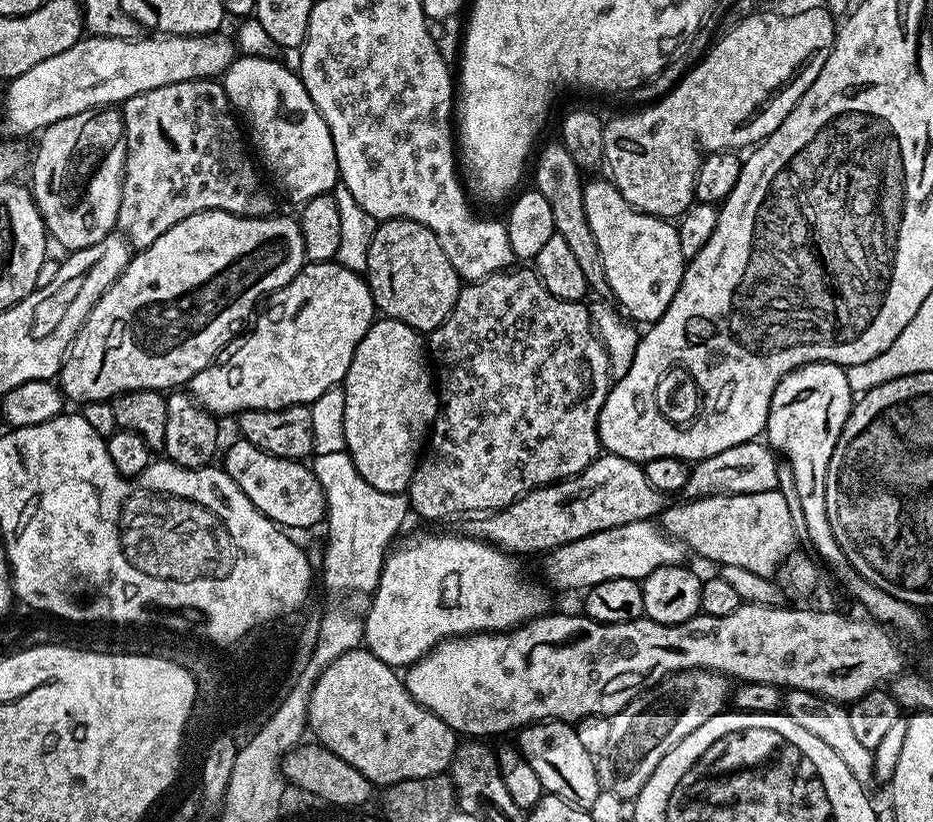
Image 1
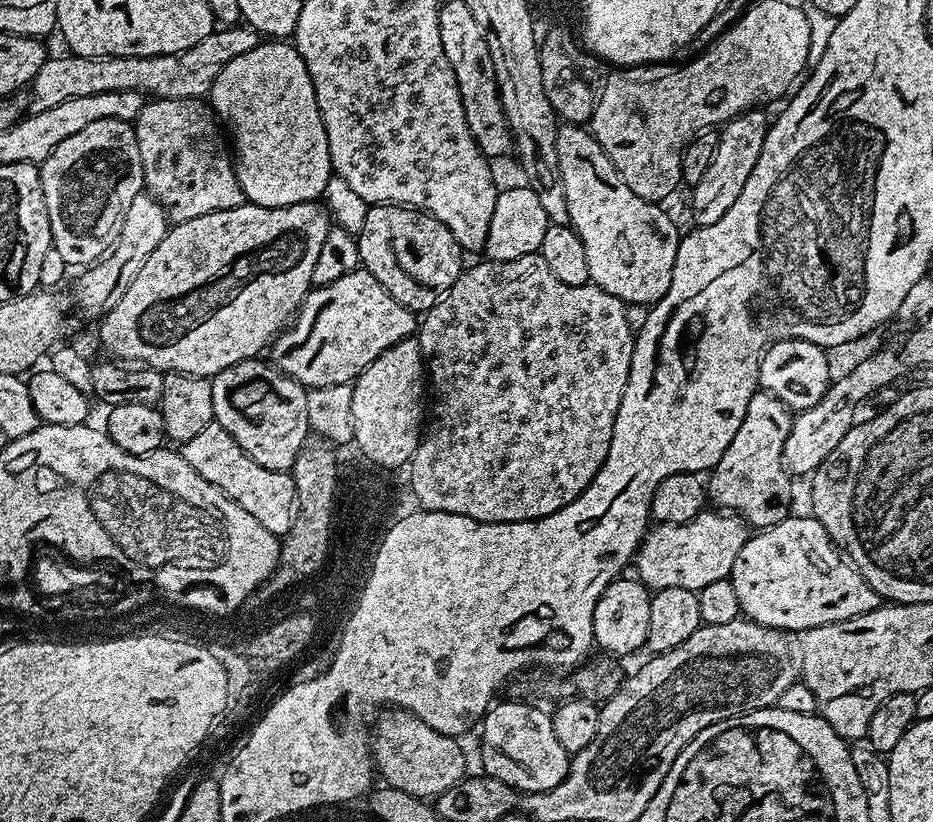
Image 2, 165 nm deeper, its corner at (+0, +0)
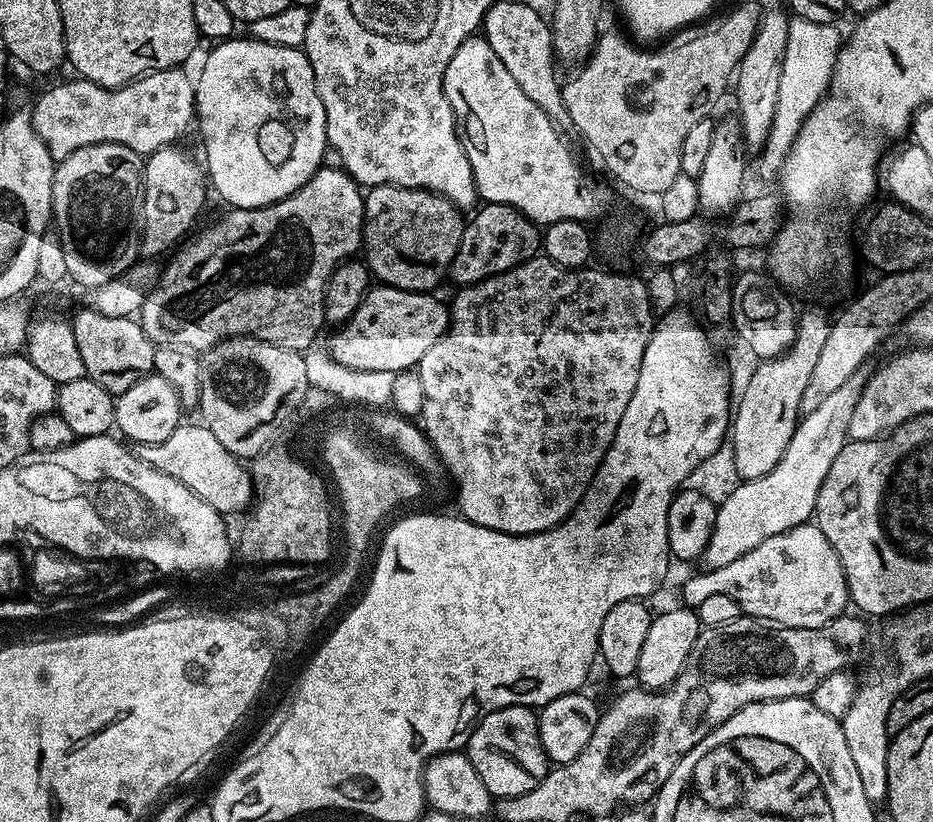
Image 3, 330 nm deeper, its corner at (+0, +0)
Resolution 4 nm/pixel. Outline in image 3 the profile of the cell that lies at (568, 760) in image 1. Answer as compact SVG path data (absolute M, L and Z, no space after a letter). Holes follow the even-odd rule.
M506 706L485 716L472 731L466 751L470 762L474 762L474 770L478 770L478 778L486 782L486 790L493 798L526 794L550 771L550 761L540 741L538 716L531 708Z

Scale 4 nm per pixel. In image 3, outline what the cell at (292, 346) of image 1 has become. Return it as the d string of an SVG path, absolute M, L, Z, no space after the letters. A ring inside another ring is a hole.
M372 286L358 310L335 329L330 355L334 362L352 370L407 372L419 365L422 354L444 336L448 328L449 305L427 292Z

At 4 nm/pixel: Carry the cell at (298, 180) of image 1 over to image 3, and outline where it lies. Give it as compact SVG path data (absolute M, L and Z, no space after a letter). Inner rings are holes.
M236 39L217 43L205 58L200 77L195 77L195 119L204 139L202 160L211 191L213 188L232 208L264 208L294 194L322 167L323 150L329 145L326 110L318 98L314 70L301 49Z

